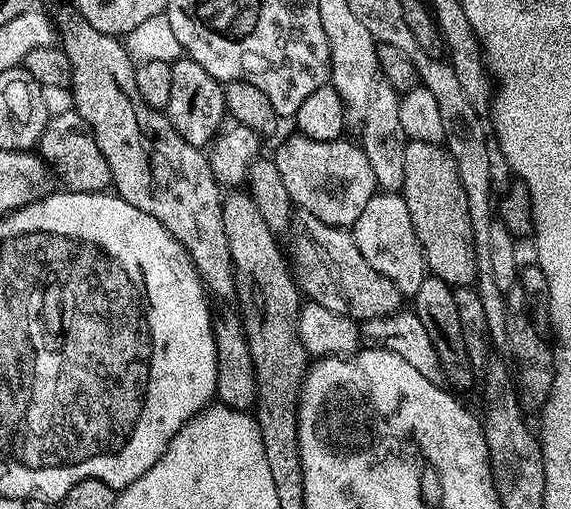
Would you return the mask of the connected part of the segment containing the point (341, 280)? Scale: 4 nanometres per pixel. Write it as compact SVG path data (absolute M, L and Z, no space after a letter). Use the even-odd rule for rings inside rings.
M301 211L293 218L287 240L287 257L292 272L308 300L358 323L389 317L402 308L403 298L399 287L395 287L391 279L379 275L379 271L375 271L375 267L363 259L349 229L328 225L315 219L315 215Z

